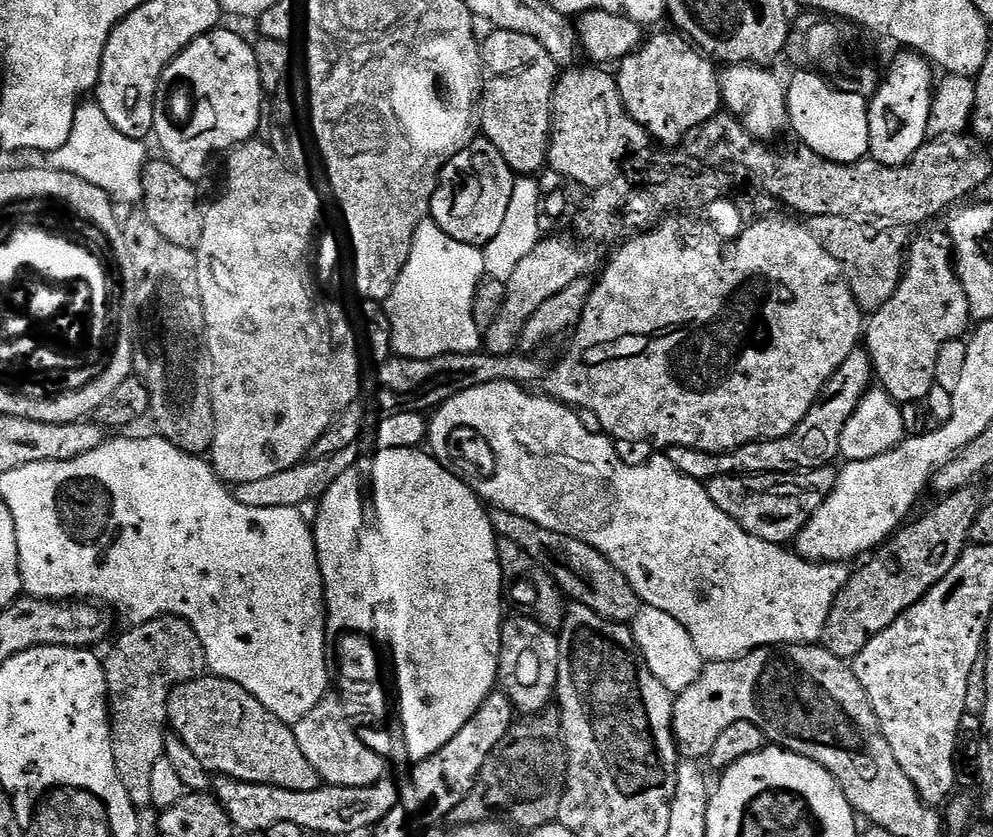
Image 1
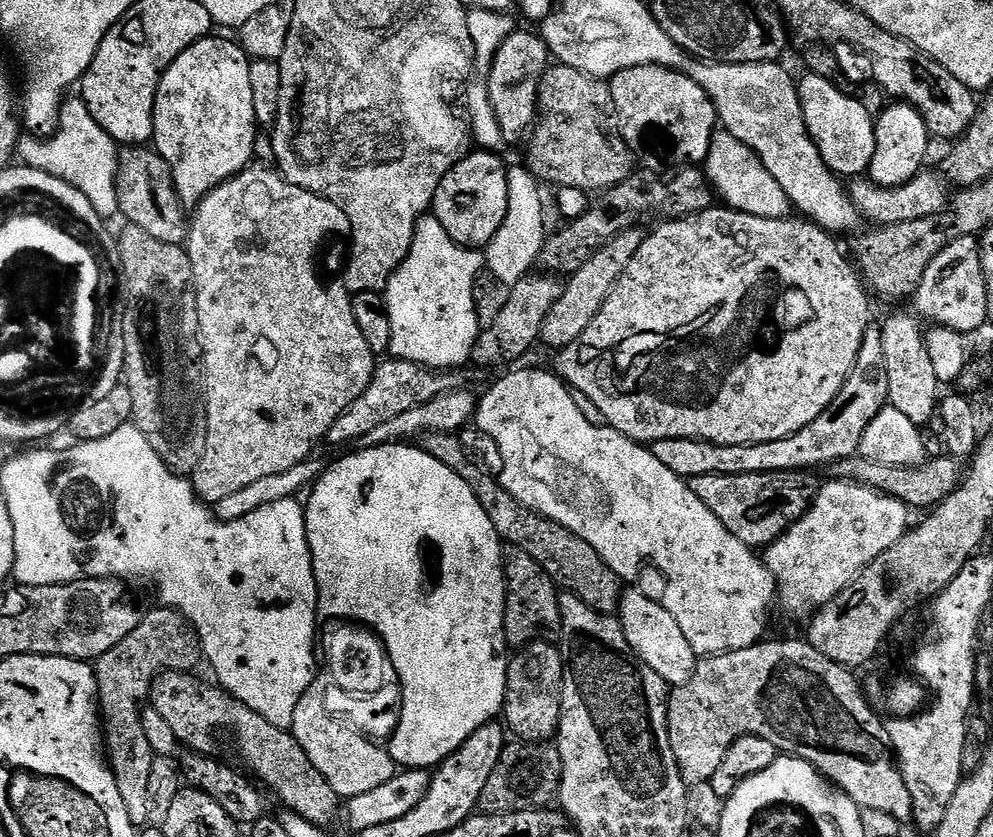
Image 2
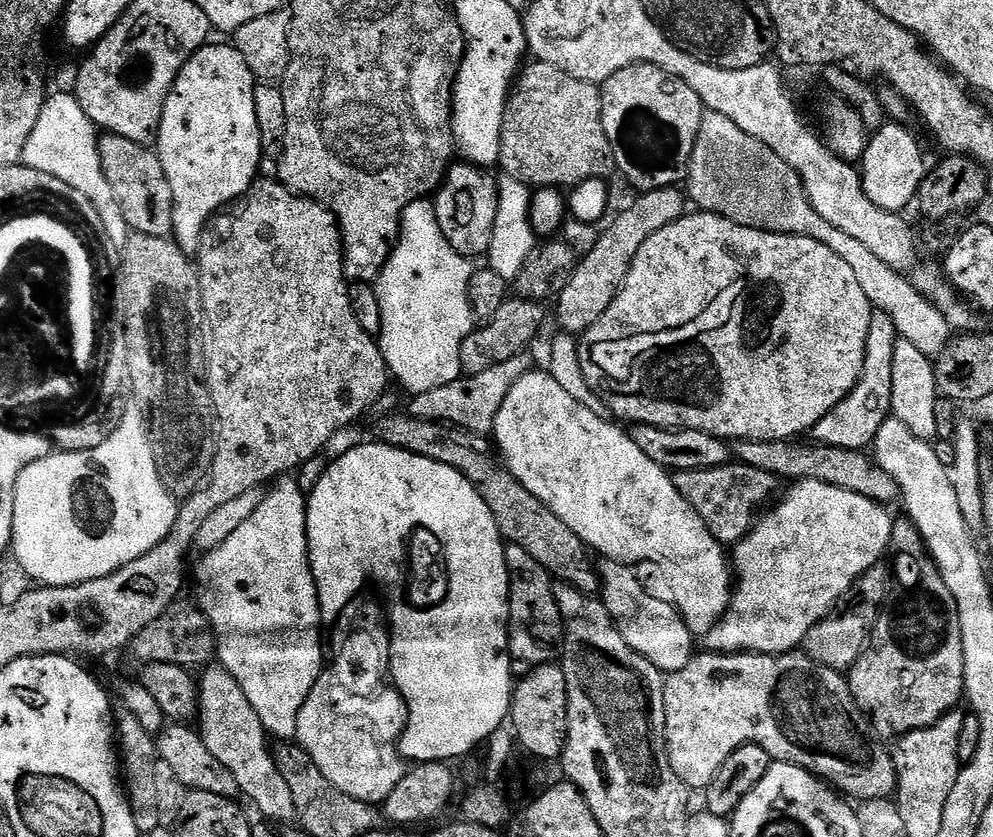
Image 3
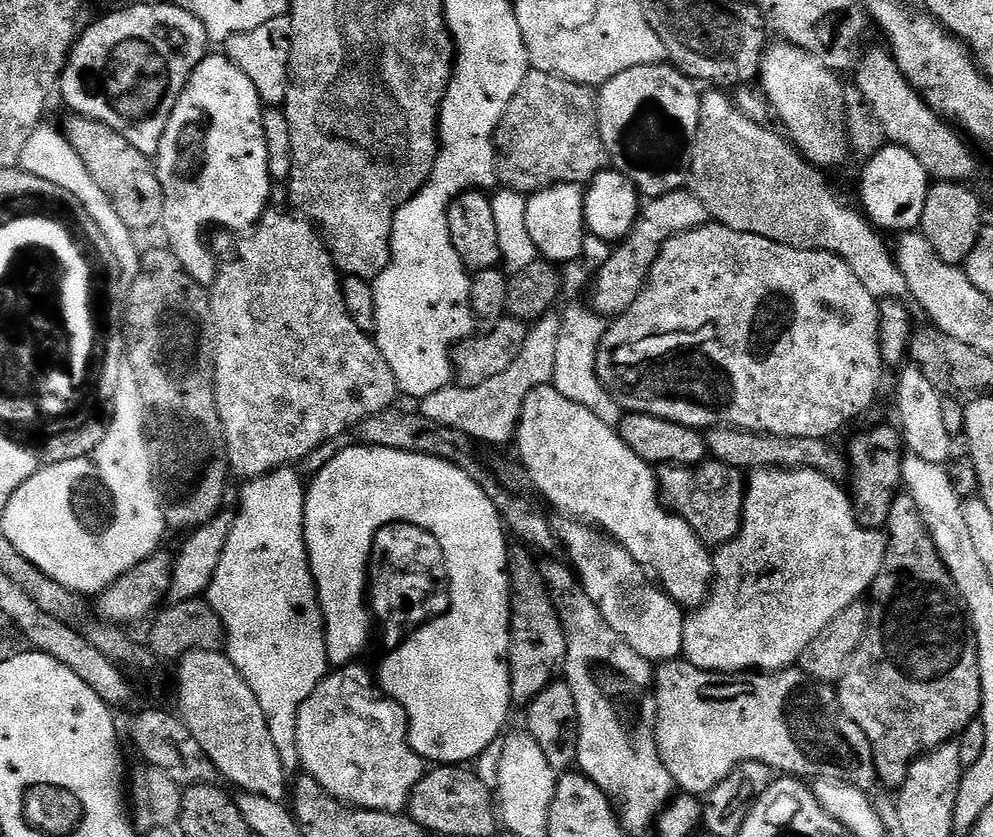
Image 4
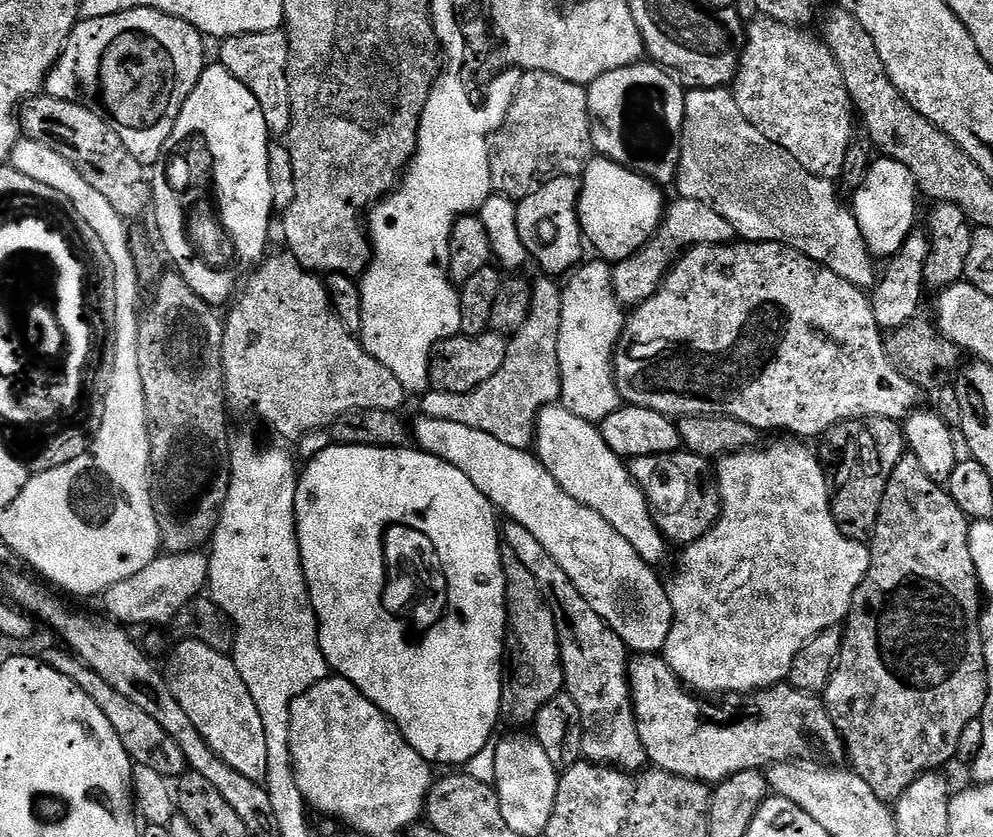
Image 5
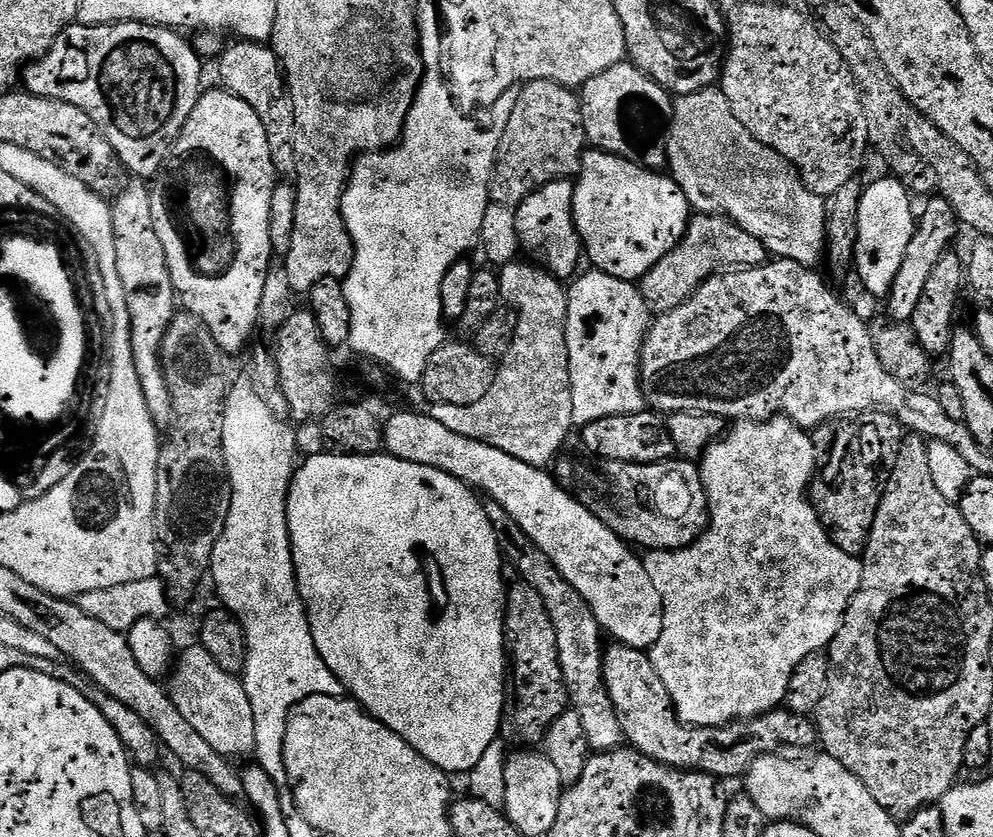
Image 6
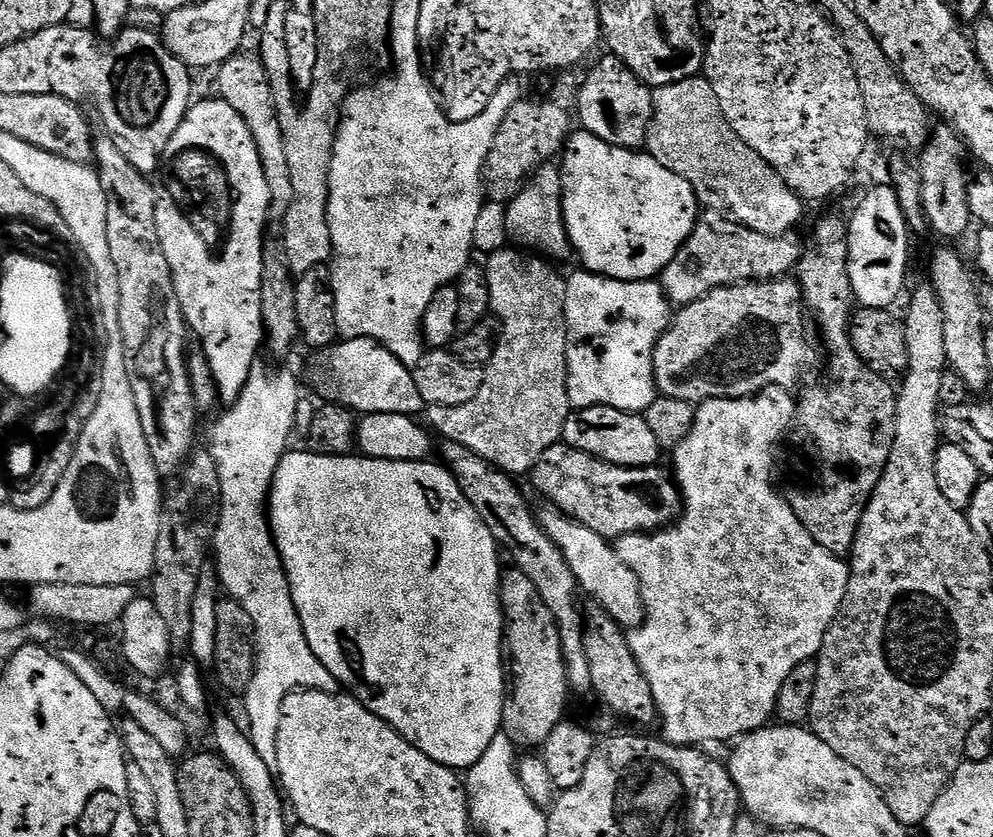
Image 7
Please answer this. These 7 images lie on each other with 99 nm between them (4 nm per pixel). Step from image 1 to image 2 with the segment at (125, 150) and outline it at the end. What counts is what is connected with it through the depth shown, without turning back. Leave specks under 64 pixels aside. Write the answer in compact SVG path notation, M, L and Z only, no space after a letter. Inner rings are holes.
M65 99L60 106L60 125L54 135L41 138L31 134L20 137L18 156L30 168L37 168L46 174L61 176L70 186L82 190L86 198L90 198L90 206L98 210L105 218L114 217L119 213L118 190L116 189L116 167L120 161L118 145L102 126L90 114L83 99Z

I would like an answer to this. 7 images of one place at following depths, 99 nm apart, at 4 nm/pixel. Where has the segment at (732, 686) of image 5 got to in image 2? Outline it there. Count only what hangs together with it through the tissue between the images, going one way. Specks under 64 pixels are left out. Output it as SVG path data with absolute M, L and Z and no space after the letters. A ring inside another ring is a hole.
M832 478L829 481L829 484L821 487L816 500L808 507L808 513L791 524L773 544L767 545L762 556L776 580L779 607L784 607L788 612L812 614L829 604L843 588L854 582L863 568L870 566L870 562L882 554L882 550L890 550L890 546L894 546L894 542L898 542L898 538L902 538L910 527L910 509L898 498L875 492L865 484L851 480Z

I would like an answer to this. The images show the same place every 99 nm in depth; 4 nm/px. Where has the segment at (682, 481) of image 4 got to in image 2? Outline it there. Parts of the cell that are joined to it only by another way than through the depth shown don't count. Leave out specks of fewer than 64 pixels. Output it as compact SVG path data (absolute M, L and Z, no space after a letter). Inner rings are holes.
M811 471L763 472L762 474L734 474L719 476L706 474L693 476L690 483L694 494L718 517L718 522L753 550L773 544L794 522L808 513L808 507L816 500L821 490L821 481L816 481Z

